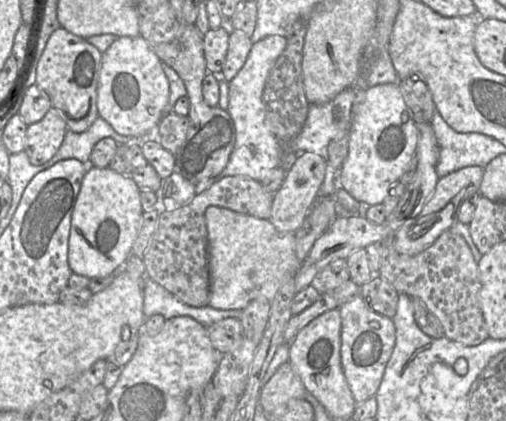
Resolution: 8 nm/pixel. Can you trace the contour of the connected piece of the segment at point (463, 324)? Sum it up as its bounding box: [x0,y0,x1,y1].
[379,230,489,346]

